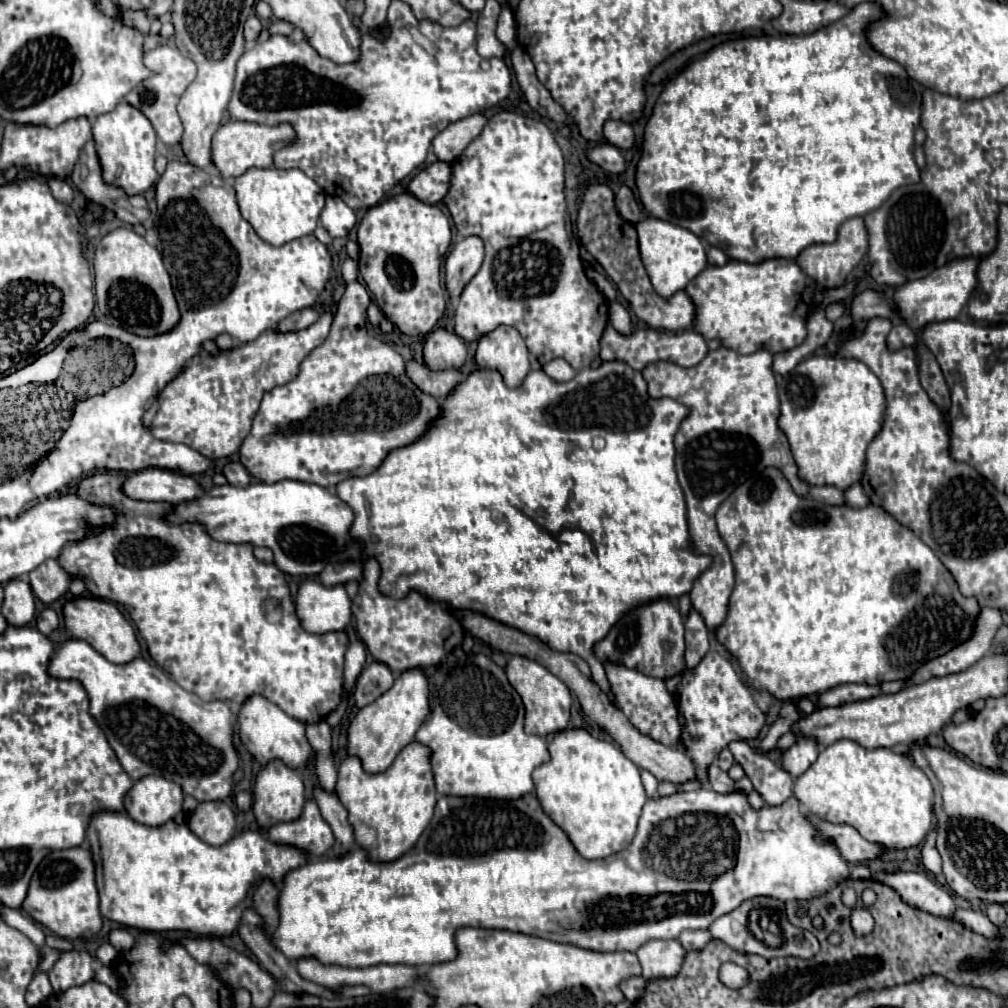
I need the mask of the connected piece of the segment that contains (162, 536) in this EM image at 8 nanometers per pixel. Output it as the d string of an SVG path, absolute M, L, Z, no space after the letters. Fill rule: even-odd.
M98 473L98 475L90 475L84 477L78 485L76 495L86 499L92 505L108 505L116 509L116 521L110 527L104 529L94 529L92 525L86 525L86 535L80 541L70 541L64 545L58 561L62 565L62 569L66 569L72 577L82 577L82 581L86 583L86 589L94 595L94 597L102 597L102 599L110 599L116 601L120 605L126 607L126 611L130 613L132 621L136 623L136 627L140 629L140 637L146 641L148 645L148 653L152 655L152 659L174 677L174 681L178 681L178 685L182 685L182 689L196 693L198 697L202 697L202 701L228 701L228 703L236 703L242 705L244 701L248 701L252 695L262 695L268 701L276 703L286 715L302 721L302 723L320 723L324 721L340 703L342 699L342 685L344 685L344 653L350 645L348 633L346 631L334 631L334 633L324 633L324 635L314 635L302 629L298 617L296 617L296 609L290 597L290 587L286 583L286 575L274 565L274 563L262 563L254 557L252 553L252 545L250 543L242 543L242 545L234 545L234 543L220 543L216 539L212 539L208 535L208 531L204 529L204 525L200 523L184 523L184 525L168 525L166 523L166 513L172 511L170 503L154 503L154 501L138 501L138 499L130 499L128 495L124 495L122 485L126 481L124 473L112 475L112 473Z

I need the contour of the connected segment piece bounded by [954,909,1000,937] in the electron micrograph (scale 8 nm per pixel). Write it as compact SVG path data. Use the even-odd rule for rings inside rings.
M957 909L954 913L954 919L960 921L962 925L966 925L968 929L972 929L976 933L982 933L986 937L994 937L1000 931L1000 927L990 923L982 912L972 909Z

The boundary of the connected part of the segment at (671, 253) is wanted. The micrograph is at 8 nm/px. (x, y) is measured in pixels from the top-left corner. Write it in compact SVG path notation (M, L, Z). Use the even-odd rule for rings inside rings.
M646 217L644 221L636 223L636 231L638 231L642 261L660 297L670 297L676 291L682 291L700 271L706 269L708 261L706 261L704 243L692 231L658 217Z

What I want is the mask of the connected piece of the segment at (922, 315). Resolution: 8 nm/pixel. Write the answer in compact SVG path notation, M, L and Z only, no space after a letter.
M976 257L954 259L948 265L936 269L932 275L918 279L918 281L908 281L906 285L898 287L894 293L894 301L898 301L898 311L906 319L906 325L918 331L922 329L922 325L932 323L932 321L956 319L978 287L978 277L976 277L978 263L980 261Z

